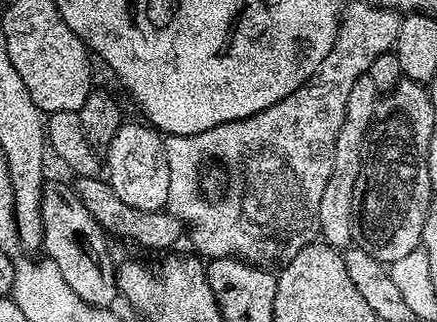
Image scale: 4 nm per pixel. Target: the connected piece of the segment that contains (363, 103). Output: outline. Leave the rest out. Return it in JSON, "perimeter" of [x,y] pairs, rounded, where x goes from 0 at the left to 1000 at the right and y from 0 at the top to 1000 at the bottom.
{"perimeter":[[[840,236],[805,261],[796,295],[796,335],[787,348],[787,385],[778,385],[778,422],[769,422],[769,472],[760,497],[760,547],[741,581],[741,612],[732,621],[732,739],[751,764],[792,770],[812,748],[810,724],[810,599],[815,547],[828,519],[828,460],[838,450],[838,413],[856,382],[856,351],[865,332],[870,283]]]}

